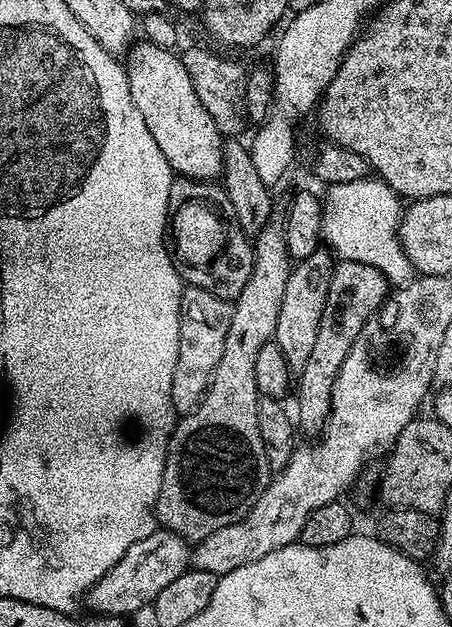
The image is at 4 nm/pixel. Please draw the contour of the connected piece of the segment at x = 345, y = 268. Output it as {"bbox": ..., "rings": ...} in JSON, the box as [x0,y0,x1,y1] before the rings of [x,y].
{"bbox":[298,260,390,429],"rings":[[[340,260],[333,267],[330,294],[326,294],[326,310],[322,310],[322,322],[318,326],[318,338],[314,341],[314,351],[306,361],[306,366],[302,366],[298,370],[298,376],[300,376],[298,424],[301,429],[323,429],[324,421],[327,420],[328,412],[332,408],[332,387],[338,370],[342,366],[342,362],[346,362],[346,354],[350,354],[350,346],[354,346],[354,338],[358,338],[358,334],[362,334],[362,326],[366,326],[366,322],[377,315],[376,311],[379,310],[380,303],[387,298],[388,291],[390,291],[388,279],[378,270],[374,270],[374,266],[366,266],[366,262]]]}

